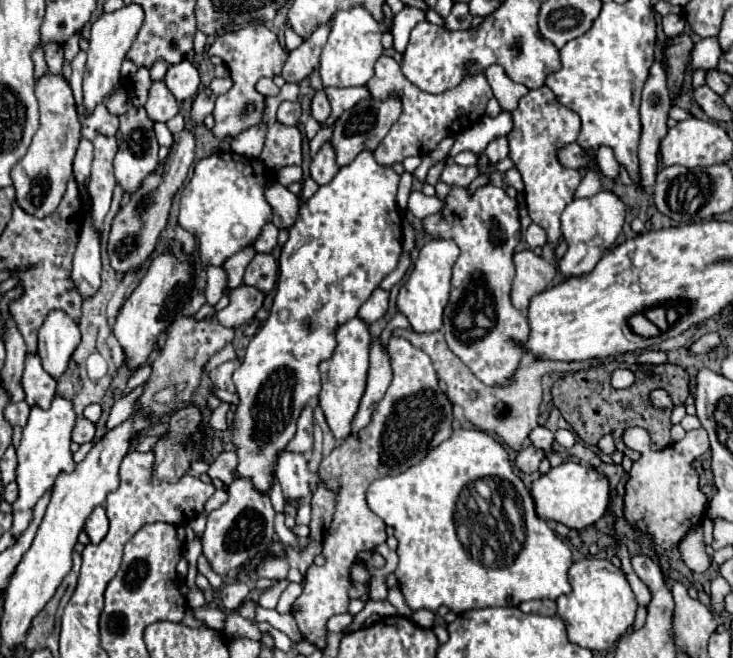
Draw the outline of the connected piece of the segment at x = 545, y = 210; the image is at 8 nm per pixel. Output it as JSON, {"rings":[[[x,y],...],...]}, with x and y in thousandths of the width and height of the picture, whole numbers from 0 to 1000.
{"rings":[[[748,132],[720,138],[720,144],[709,150],[709,160],[698,175],[701,196],[693,202],[696,242],[701,245],[704,257],[715,272],[715,299],[720,327],[731,342],[737,342],[745,351],[748,369],[759,372],[767,360],[764,327],[769,315],[783,302],[783,290],[794,275],[794,266],[789,260],[772,257],[761,248],[759,229],[786,214],[791,202],[791,178],[780,166],[772,166]]]}

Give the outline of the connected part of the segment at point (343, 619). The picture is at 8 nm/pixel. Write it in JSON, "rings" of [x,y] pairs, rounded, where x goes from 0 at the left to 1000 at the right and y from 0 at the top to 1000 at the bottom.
{"rings":[[[477,932],[456,935],[456,938],[450,938],[450,944],[447,944],[445,956],[447,956],[447,959],[467,959],[467,956],[469,956],[469,950],[477,950],[477,944],[480,944],[480,935],[477,935]]]}

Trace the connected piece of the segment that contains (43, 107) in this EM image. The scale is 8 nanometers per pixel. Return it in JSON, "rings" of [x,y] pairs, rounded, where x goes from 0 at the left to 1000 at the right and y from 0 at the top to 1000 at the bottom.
{"rings":[[[63,114],[49,123],[49,147],[55,157],[55,196],[46,205],[38,233],[19,251],[16,275],[25,312],[49,330],[65,330],[79,315],[90,278],[98,269],[98,242],[109,214],[109,178],[98,147],[98,135],[85,114]]]}

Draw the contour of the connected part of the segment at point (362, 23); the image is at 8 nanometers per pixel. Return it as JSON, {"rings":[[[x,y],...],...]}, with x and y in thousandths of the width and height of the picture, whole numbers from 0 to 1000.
{"rings":[[[497,8],[483,14],[458,17],[447,65],[439,74],[437,87],[437,117],[445,132],[494,132],[510,114],[510,96],[521,84],[521,47],[518,35],[505,23]]]}

